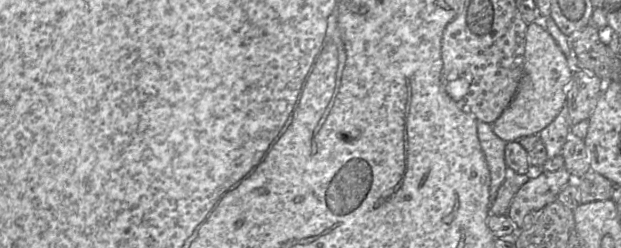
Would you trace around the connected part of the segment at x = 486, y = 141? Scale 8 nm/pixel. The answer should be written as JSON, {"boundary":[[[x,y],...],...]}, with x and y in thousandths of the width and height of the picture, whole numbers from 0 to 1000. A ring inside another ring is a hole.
{"boundary":[[[768,488],[768,548],[789,694],[787,810],[791,827],[815,718],[812,601],[816,573],[794,532],[791,500],[778,488]]]}

